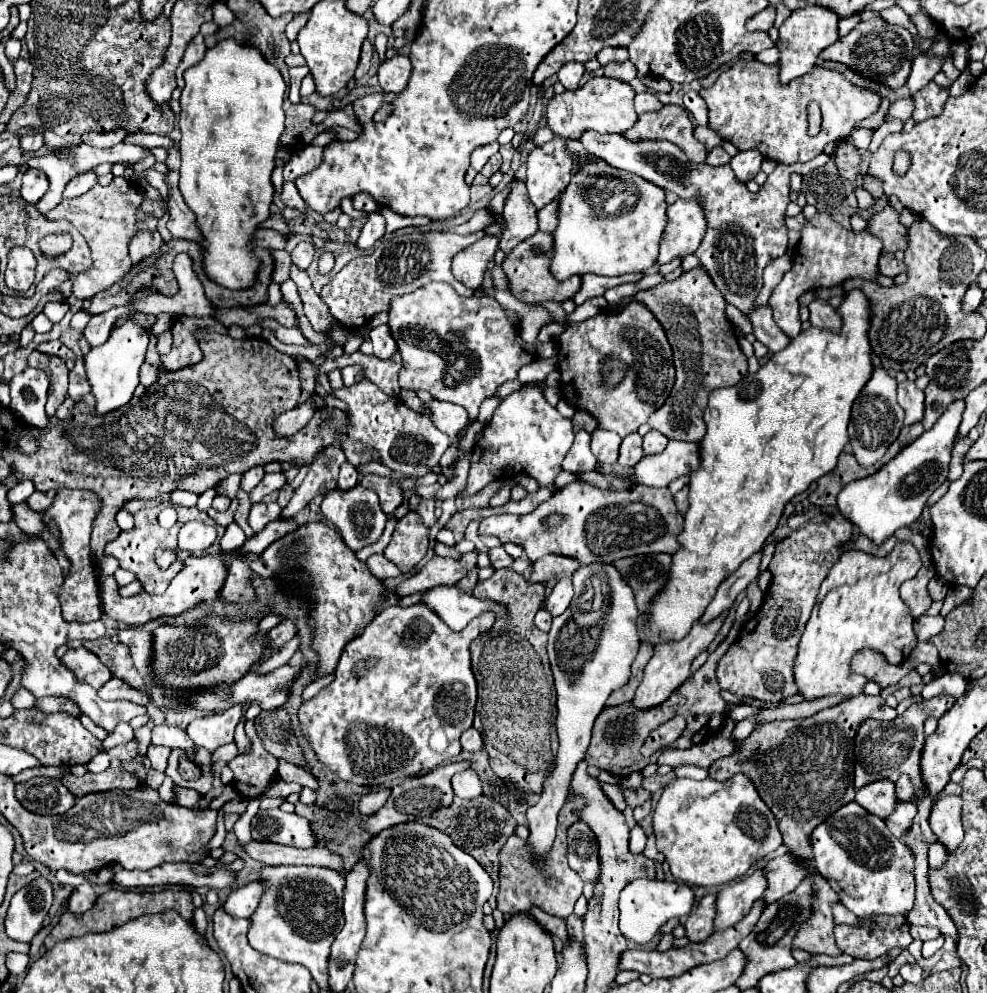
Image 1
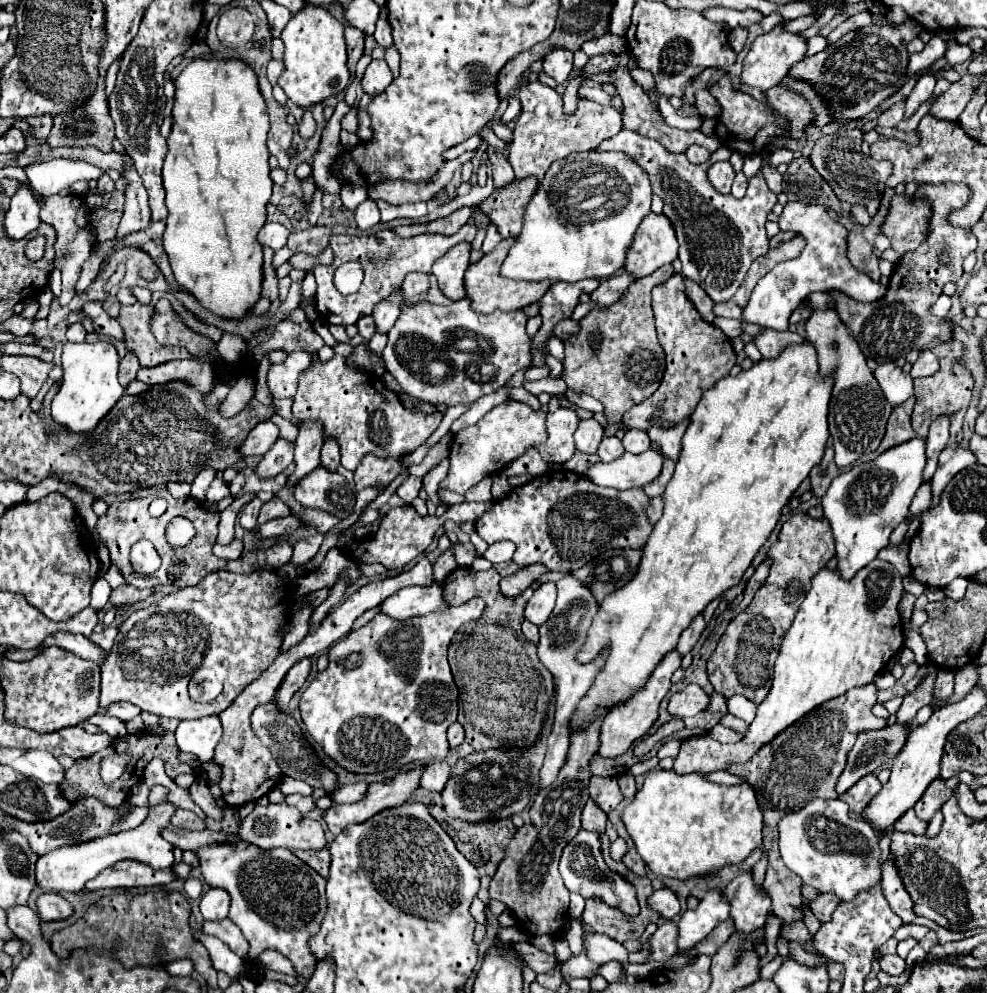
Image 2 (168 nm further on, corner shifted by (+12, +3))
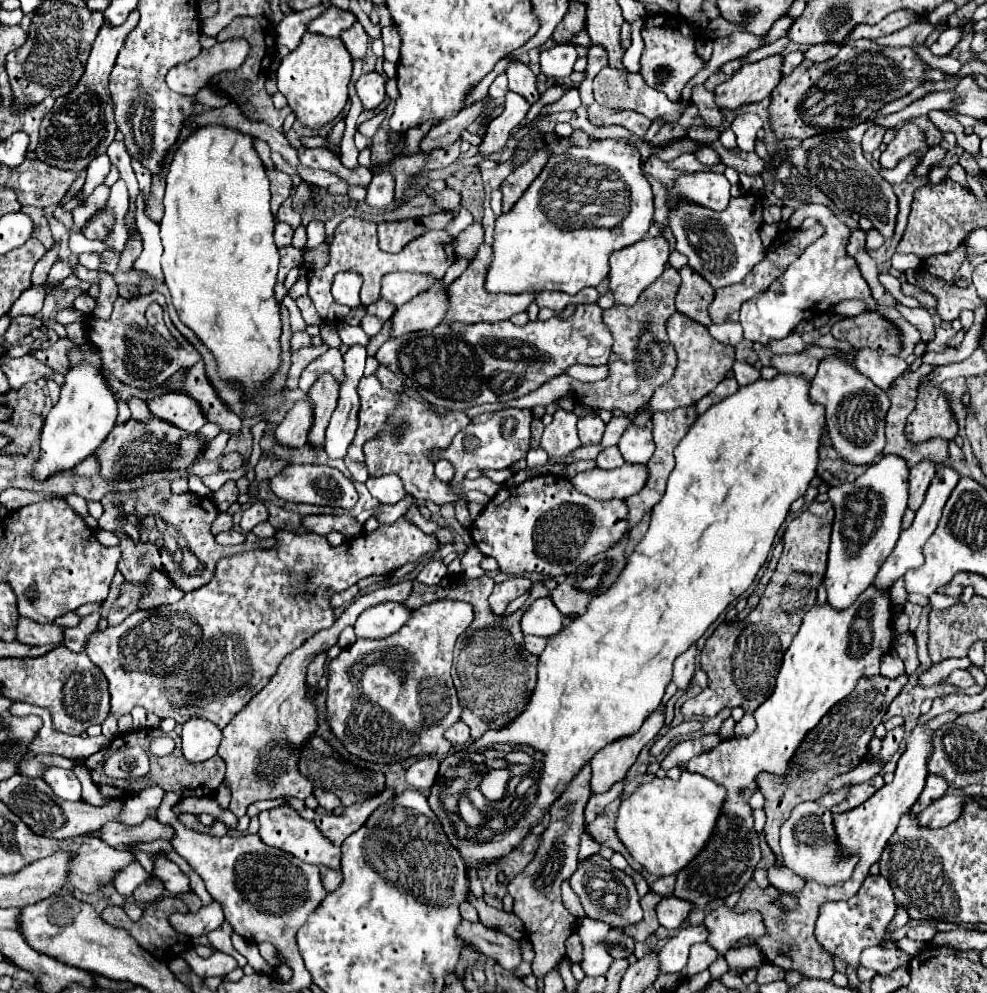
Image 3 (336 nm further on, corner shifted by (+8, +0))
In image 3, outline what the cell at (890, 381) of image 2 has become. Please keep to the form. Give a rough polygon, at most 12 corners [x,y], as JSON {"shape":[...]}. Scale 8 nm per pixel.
{"shape":[[869,347],[857,351],[857,369],[883,391],[907,363]]}

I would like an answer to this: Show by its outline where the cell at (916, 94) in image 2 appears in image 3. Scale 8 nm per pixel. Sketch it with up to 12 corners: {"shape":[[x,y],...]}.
{"shape":[[915,124],[897,131],[879,163],[893,169],[905,155],[921,161],[929,145]]}

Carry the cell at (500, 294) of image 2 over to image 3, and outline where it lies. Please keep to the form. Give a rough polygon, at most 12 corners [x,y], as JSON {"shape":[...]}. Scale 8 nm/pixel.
{"shape":[[483,243],[447,287],[443,323],[507,321],[533,293],[491,295],[485,271],[493,253]]}

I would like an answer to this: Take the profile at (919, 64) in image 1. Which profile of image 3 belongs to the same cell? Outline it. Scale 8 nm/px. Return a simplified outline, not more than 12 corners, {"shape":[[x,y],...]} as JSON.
{"shape":[[963,25],[943,31],[929,49],[949,55],[961,41]]}

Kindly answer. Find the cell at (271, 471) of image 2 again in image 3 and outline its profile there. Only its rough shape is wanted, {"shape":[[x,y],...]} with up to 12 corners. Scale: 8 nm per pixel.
{"shape":[[299,399],[277,425],[277,441],[303,447],[313,427],[311,399]]}

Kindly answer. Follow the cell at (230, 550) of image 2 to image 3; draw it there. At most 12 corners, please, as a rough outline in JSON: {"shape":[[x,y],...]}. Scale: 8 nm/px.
{"shape":[[223,531],[215,535],[221,545],[239,545],[245,541],[241,531]]}

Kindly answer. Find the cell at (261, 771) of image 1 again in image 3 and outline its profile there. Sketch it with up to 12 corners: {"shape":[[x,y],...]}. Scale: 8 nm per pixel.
{"shape":[[411,581],[357,597],[289,653],[223,729],[229,811],[297,797],[317,731],[307,665],[365,609],[401,603]]}

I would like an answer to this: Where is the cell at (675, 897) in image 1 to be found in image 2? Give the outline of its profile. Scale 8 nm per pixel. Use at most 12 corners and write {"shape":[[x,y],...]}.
{"shape":[[671,888],[655,890],[647,904],[671,920],[681,906]]}

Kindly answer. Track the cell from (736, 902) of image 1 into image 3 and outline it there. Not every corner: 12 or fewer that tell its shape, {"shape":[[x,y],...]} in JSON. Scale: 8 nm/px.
{"shape":[[703,925],[685,927],[659,951],[659,973],[679,973],[689,947],[707,939]]}

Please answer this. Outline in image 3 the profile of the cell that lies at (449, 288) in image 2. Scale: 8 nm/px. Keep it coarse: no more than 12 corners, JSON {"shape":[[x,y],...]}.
{"shape":[[437,281],[395,309],[391,339],[431,331],[441,323],[447,295]]}

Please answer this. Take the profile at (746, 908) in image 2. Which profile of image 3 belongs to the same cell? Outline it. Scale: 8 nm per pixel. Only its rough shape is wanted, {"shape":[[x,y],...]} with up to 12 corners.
{"shape":[[717,905],[703,919],[707,943],[725,955],[737,939],[759,939],[757,911]]}

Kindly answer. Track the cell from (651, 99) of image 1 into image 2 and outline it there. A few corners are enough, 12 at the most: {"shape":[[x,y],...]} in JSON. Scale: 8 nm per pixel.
{"shape":[[579,88],[579,96],[613,106],[613,96],[601,88]]}

